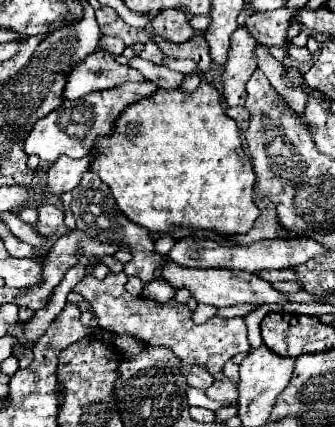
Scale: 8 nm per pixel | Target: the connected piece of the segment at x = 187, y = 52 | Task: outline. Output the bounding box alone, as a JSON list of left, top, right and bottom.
[164,35,212,71]

